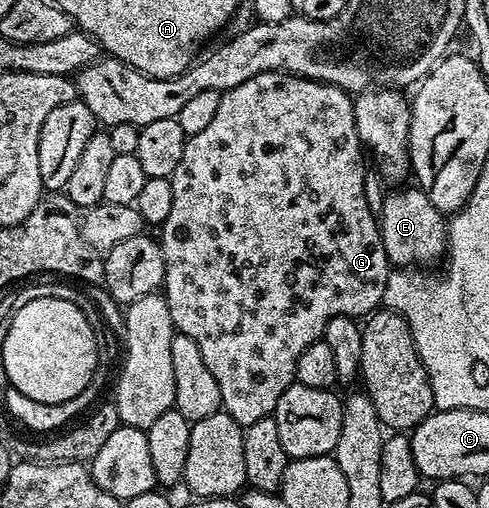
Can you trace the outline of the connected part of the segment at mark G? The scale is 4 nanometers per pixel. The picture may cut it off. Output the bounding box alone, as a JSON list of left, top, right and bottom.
[160,72,392,428]

